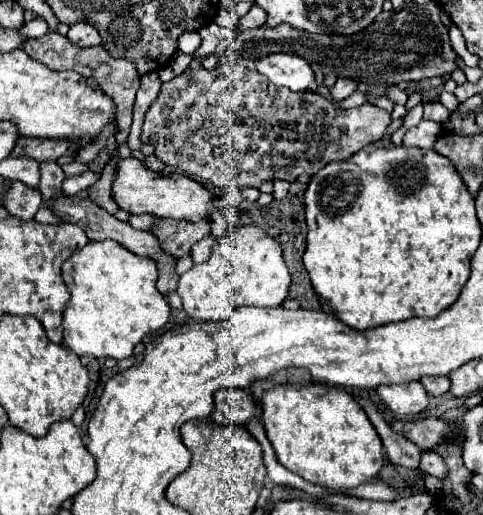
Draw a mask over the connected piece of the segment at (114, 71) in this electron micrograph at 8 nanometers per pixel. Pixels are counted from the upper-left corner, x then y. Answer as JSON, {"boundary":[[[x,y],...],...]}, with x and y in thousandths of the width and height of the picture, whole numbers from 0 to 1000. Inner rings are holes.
{"boundary":[[[93,64],[81,76],[56,76],[56,83],[48,83],[43,91],[64,115],[93,122],[106,134],[151,134],[176,150],[193,150],[205,169],[213,177],[222,177],[222,184],[230,184],[238,192],[238,200],[246,200],[246,239],[242,239],[242,282],[255,282],[263,274],[267,262],[267,247],[271,247],[271,208],[288,173],[288,138],[275,130],[275,122],[267,122],[263,115],[234,115],[226,107],[226,99],[205,87],[205,91],[155,91],[147,87],[147,80],[122,64]]]}

